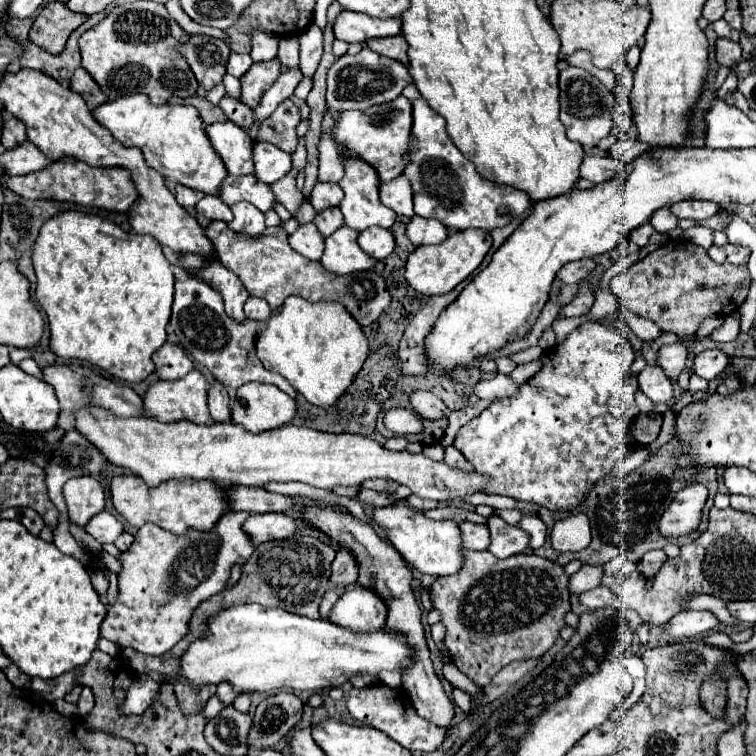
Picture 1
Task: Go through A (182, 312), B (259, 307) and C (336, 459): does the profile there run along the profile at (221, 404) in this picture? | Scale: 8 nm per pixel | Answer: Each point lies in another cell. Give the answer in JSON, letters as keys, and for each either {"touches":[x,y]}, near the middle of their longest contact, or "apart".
{"A":{"touches":[221,383]},"B":"apart","C":{"touches":[220,422]}}

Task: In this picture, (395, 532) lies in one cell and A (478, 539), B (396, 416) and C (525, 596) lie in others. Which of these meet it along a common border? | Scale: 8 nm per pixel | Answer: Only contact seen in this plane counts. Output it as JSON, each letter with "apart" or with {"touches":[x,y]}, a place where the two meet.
{"A":{"touches":[460,537]},"B":"apart","C":{"touches":[456,571]}}

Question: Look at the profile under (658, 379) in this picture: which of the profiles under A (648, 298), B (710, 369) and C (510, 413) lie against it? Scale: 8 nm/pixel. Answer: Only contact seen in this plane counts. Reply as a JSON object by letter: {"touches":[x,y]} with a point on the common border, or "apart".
{"A":"apart","B":"apart","C":{"touches":[637,382]}}

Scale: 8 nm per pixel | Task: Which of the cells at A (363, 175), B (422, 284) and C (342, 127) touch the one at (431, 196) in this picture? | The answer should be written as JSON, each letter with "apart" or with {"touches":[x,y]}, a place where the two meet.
{"A":"apart","B":{"touches":[471,228]},"C":{"touches":[408,137]}}

